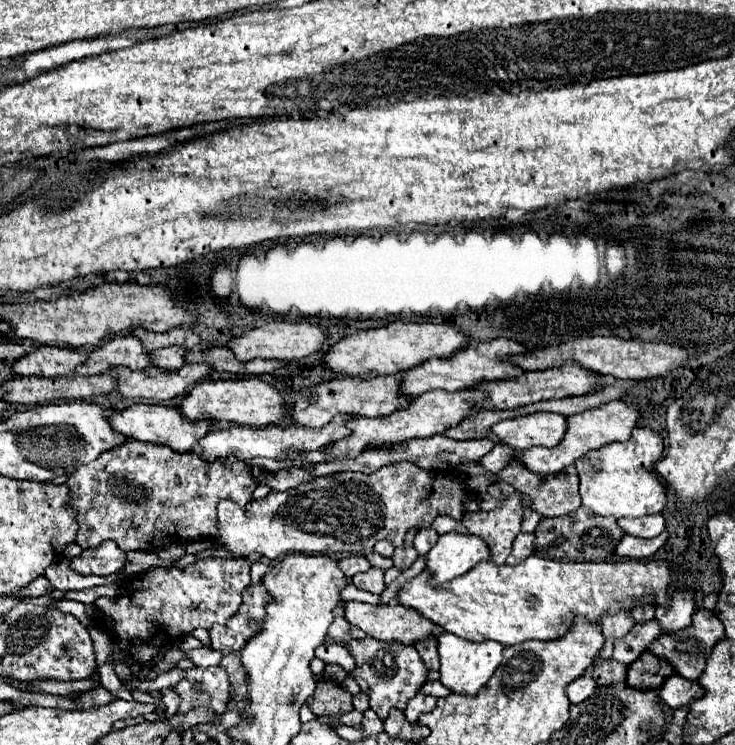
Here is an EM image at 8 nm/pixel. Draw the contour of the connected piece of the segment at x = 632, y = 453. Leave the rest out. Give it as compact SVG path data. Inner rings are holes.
M635 427L629 441L607 443L601 449L589 451L575 461L581 479L581 501L583 507L595 515L621 517L643 517L661 513L667 505L667 489L655 473L655 463L663 457L663 437L649 427Z

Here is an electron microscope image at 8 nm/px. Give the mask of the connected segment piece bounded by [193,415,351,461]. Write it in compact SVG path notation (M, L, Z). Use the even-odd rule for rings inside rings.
M337 415L333 421L329 421L325 427L317 429L309 429L309 427L299 427L299 425L291 425L291 427L277 427L271 425L267 429L251 429L251 427L241 427L241 425L233 425L229 429L217 429L217 431L209 431L207 437L203 437L195 447L193 453L197 453L201 459L207 461L215 461L219 457L237 457L237 459L253 459L253 457L269 457L269 459L277 459L283 451L289 449L299 449L299 451L315 451L315 449L323 449L325 445L339 441L347 435L351 435L345 427L345 421L349 417L347 415Z

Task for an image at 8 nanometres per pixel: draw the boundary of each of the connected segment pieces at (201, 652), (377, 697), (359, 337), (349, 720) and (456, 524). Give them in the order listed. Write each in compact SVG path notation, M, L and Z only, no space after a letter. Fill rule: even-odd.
M201 647L201 649L191 649L189 653L189 659L199 665L199 667L211 667L211 665L219 665L221 659L223 659L223 653L217 653L213 651L211 647Z
M373 637L351 639L345 643L345 649L355 659L355 669L349 673L361 691L369 697L369 707L381 717L387 719L389 709L405 709L405 703L417 695L417 691L427 681L429 669L421 663L415 645L403 645L399 641L377 641Z
M393 321L383 327L359 331L337 341L323 357L323 367L345 377L371 379L377 375L397 375L413 365L421 365L431 357L449 357L465 347L467 337L451 325L433 323L403 323Z
M353 709L353 711L345 713L341 719L333 719L333 727L337 727L339 723L345 723L349 727L361 727L361 721L363 721L363 713L357 711L357 709Z
M439 515L433 523L431 523L431 527L439 533L439 535L443 535L443 533L449 533L449 531L459 531L459 533L467 533L467 529L461 525L461 521L455 521L453 517L447 517L447 515Z

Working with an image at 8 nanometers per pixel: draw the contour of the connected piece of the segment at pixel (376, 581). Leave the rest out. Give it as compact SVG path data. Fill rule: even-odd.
M371 567L369 571L355 575L351 581L353 581L355 587L365 589L365 591L369 591L369 593L381 593L381 591L385 589L383 569L377 569L377 567Z

